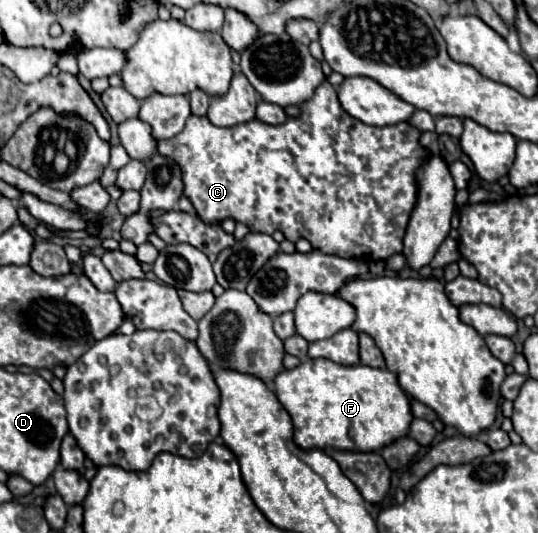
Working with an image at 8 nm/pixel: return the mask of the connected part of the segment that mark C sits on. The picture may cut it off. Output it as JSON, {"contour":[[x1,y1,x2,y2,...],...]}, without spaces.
{"contour":[[323,81,315,95,301,105,301,115,287,117,283,125,267,125,259,119,253,119,249,123,241,123,235,127,215,127,207,117,195,117,191,115,185,123,185,129,175,135,173,139,159,141,157,153,169,159,175,159,179,163,179,169,183,171,183,195,193,203,197,215,203,219,203,223,221,223,225,219,233,219,237,223,243,223,249,227,249,231,259,231,265,235,273,235,275,231,281,231,285,239,291,243,297,243,299,239,307,239,313,249,323,251,325,255,339,255,339,257,355,257,355,259,373,259,373,261,385,261,391,255,399,253,403,249,403,235,407,229,409,213,417,199,417,183,415,183,415,169,423,163,427,151,419,145,419,131,409,123,395,123,391,127,371,127,365,123,359,123,351,115,347,115,337,99,337,91,329,81]]}

